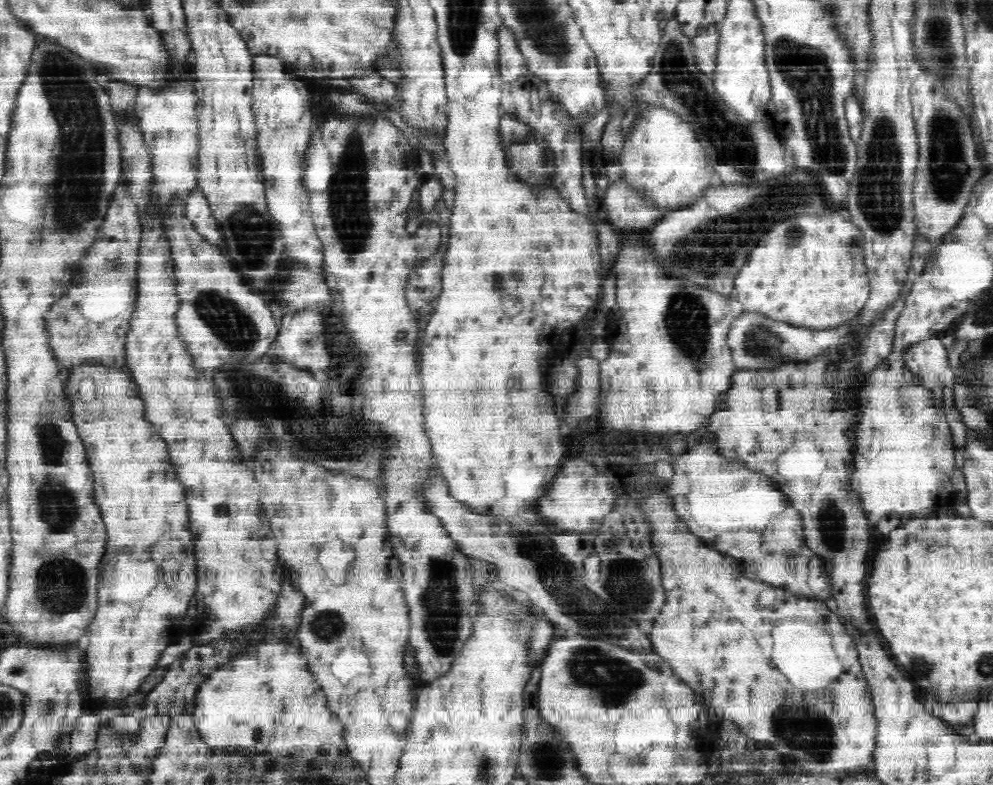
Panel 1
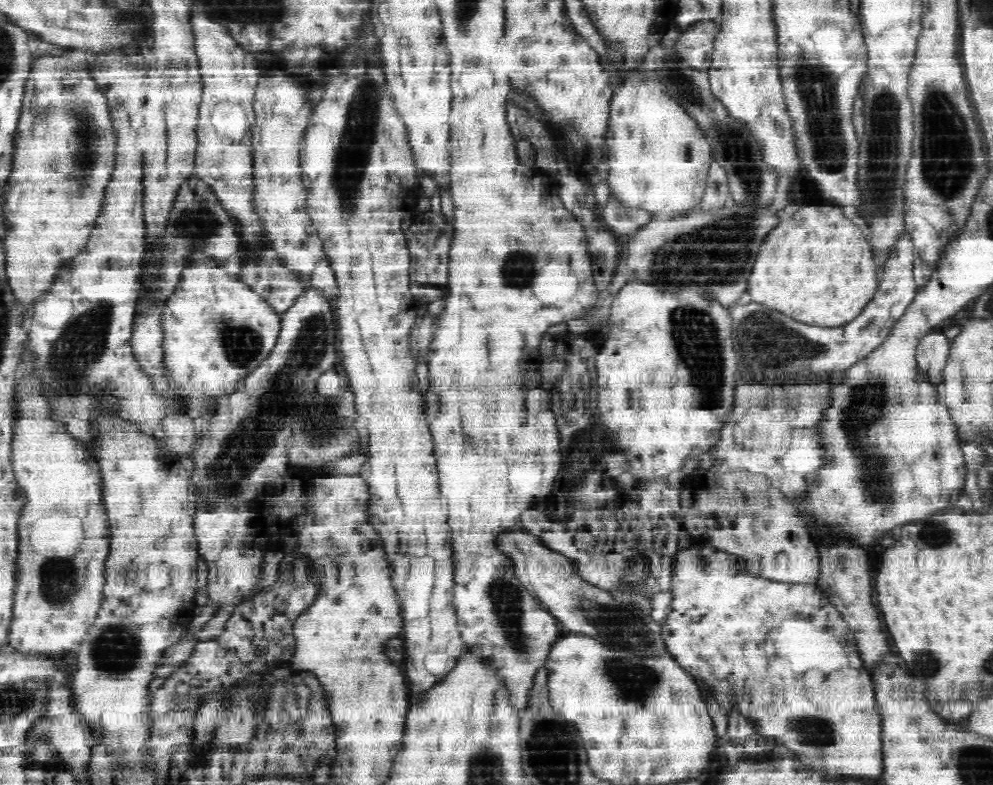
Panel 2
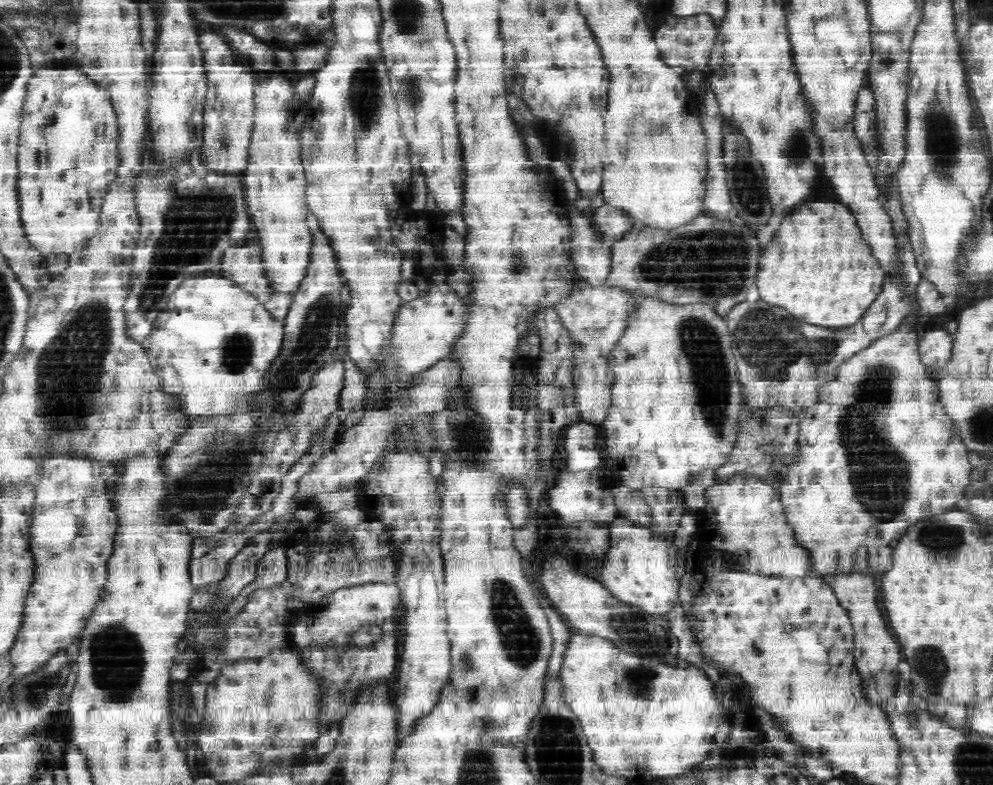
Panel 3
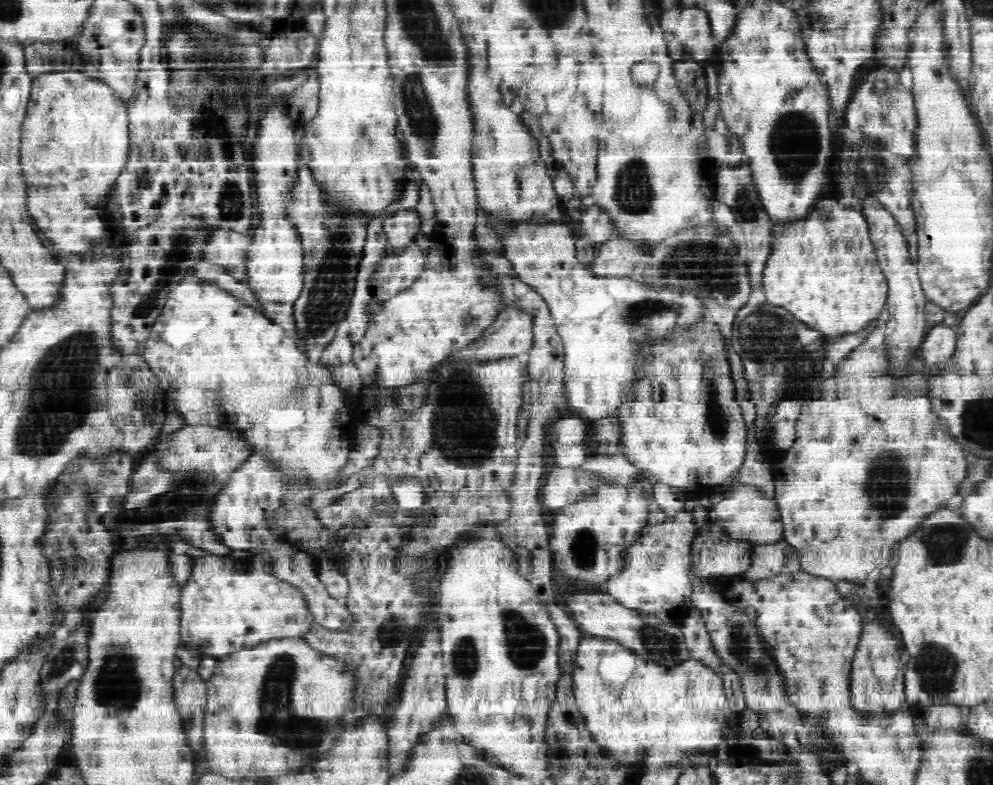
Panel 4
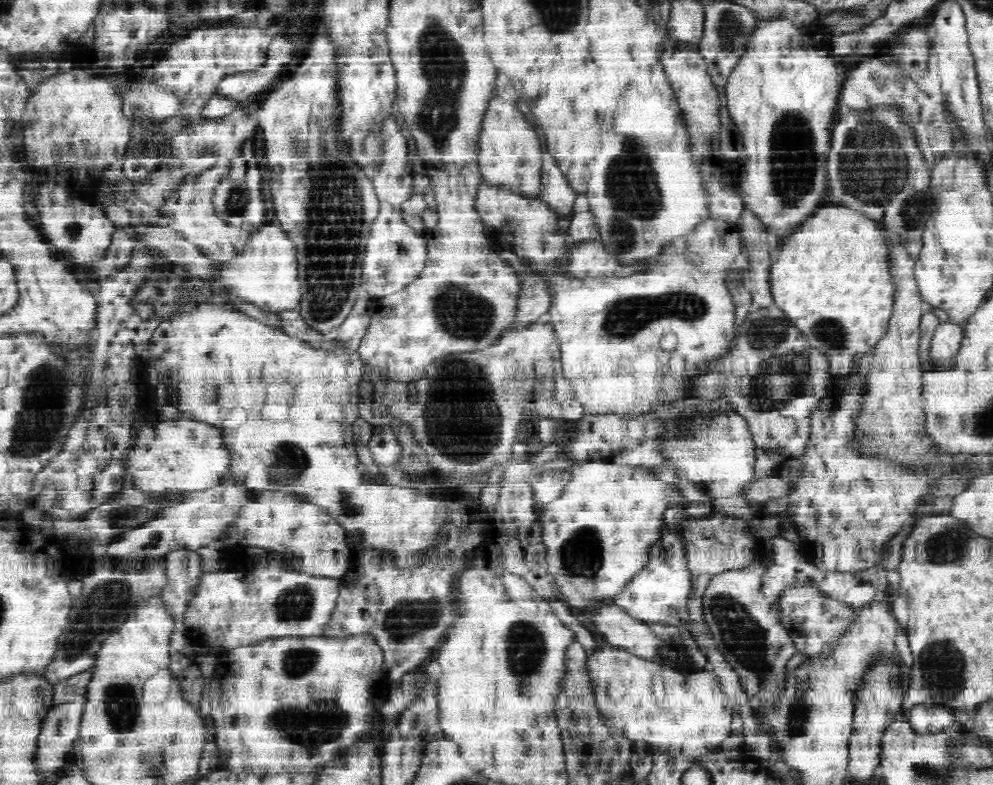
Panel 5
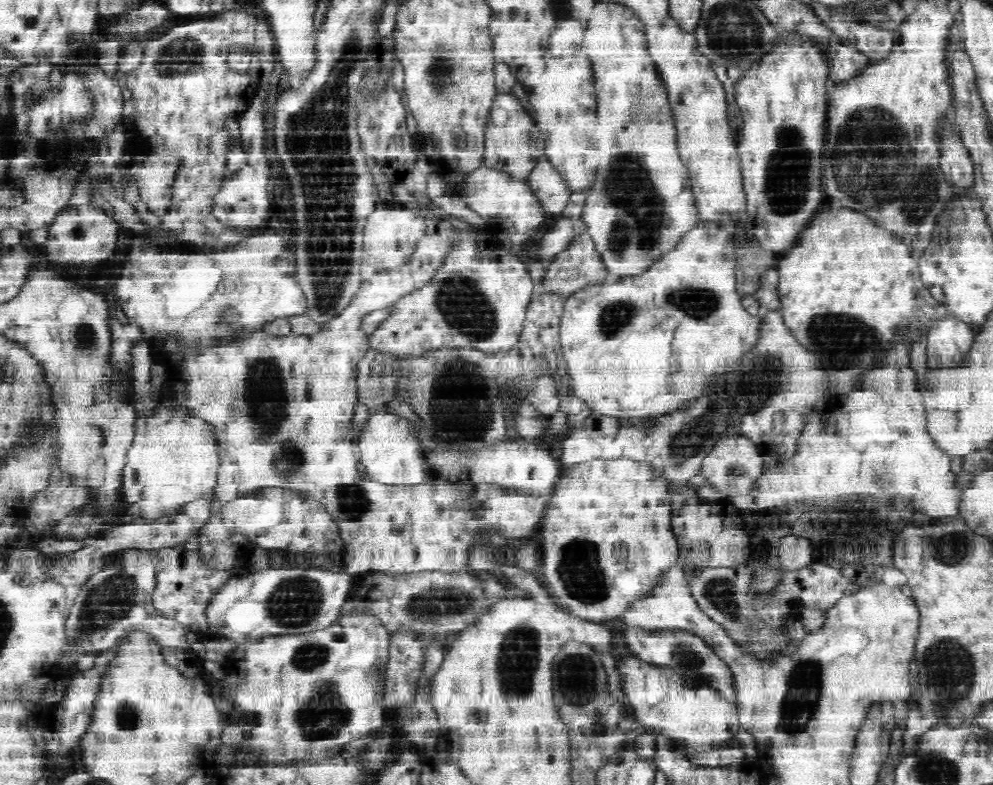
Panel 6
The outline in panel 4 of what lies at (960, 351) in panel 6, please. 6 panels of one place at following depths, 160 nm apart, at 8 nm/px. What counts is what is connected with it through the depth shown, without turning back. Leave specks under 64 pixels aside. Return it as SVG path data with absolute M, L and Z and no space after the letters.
M946 324L936 325L928 330L924 342L921 344L920 354L923 359L930 364L936 362L946 362L952 360L956 352L957 331L955 324L946 326Z

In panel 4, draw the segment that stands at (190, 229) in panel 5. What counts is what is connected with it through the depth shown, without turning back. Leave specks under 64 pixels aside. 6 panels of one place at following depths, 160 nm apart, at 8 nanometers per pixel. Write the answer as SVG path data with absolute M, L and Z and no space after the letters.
M210 230L206 244L202 246L204 258L208 262L220 264L228 268L228 272L240 272L246 262L246 250L250 244L250 236L228 232L228 230Z

